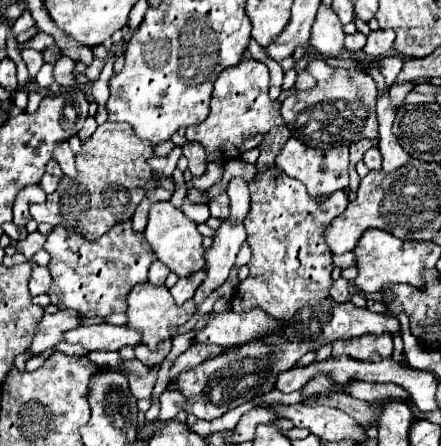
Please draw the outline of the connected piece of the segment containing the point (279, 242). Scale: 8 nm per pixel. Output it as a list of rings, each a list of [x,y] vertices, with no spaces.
[[[274,167],[258,173],[256,179],[250,181],[250,195],[252,207],[244,221],[248,245],[252,249],[252,259],[248,263],[250,275],[238,285],[236,295],[232,297],[232,309],[262,309],[278,321],[286,321],[286,325],[280,327],[282,331],[276,331],[276,337],[282,339],[250,341],[238,347],[236,355],[206,359],[202,365],[184,371],[182,377],[174,381],[176,389],[188,399],[184,411],[194,413],[204,421],[218,419],[228,409],[272,391],[276,377],[282,371],[292,369],[308,351],[316,351],[338,339],[352,339],[368,333],[394,333],[400,329],[396,317],[372,313],[356,307],[354,303],[336,303],[334,309],[334,299],[330,297],[330,271],[334,265],[324,231],[332,219],[346,209],[346,193],[338,191],[334,195],[314,199],[306,193],[302,181],[290,179]]]

